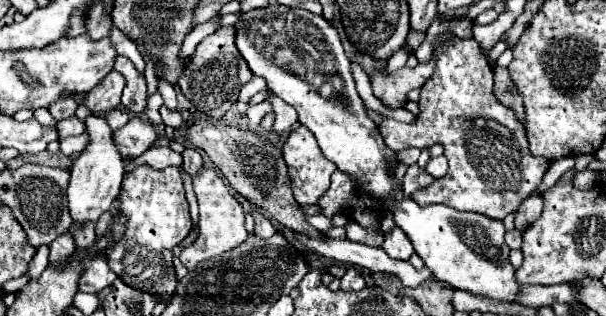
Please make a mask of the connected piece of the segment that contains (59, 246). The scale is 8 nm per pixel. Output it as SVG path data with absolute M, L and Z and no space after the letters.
M61 234L55 242L49 244L49 248L51 248L49 254L51 264L65 264L75 254L75 242L73 238L67 238L67 234Z

